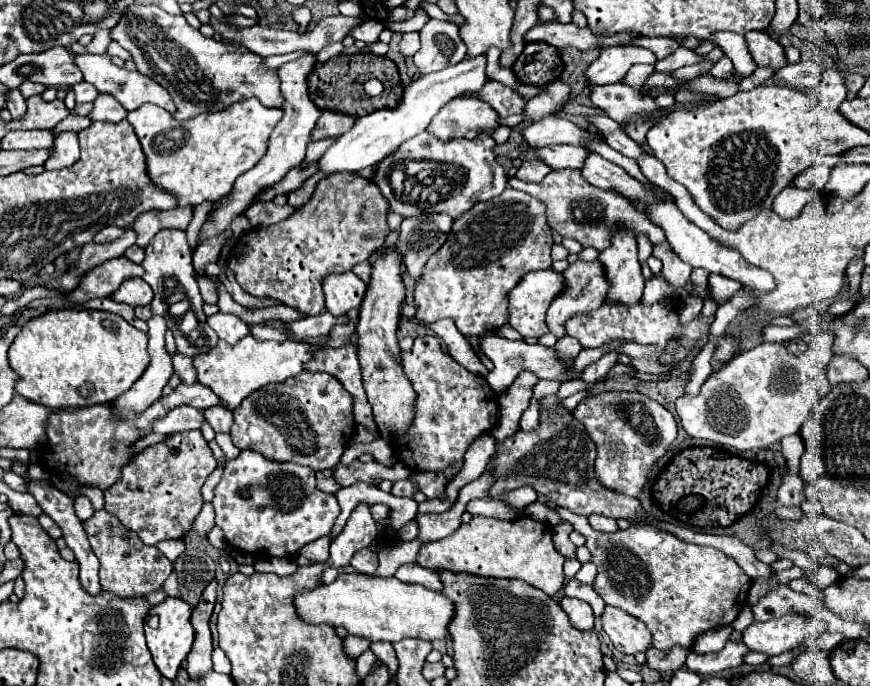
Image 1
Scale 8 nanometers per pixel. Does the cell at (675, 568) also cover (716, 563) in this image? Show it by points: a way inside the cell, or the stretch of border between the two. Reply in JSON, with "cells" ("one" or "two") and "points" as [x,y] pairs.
{"cells":"one","points":[[695,560]]}

